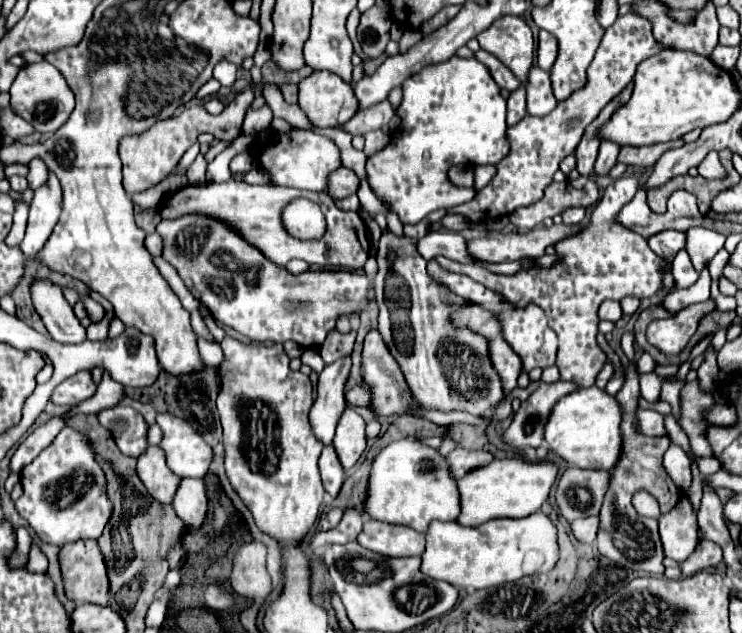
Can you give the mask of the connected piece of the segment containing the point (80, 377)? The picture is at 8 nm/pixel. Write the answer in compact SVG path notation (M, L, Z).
M82 370L82 374L74 374L74 378L64 380L52 394L52 402L56 406L76 406L78 402L94 396L96 382L92 380L90 370Z

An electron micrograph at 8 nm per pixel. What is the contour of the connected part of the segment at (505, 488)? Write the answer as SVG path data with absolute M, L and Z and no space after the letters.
M502 458L478 468L458 480L462 514L458 522L462 526L480 526L492 518L522 518L538 512L548 500L550 490L558 478L558 464L548 460L526 462L524 458Z

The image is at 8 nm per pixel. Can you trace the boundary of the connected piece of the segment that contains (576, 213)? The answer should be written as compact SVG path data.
M570 208L570 210L562 212L564 224L580 224L584 220L584 216L586 216L584 208Z

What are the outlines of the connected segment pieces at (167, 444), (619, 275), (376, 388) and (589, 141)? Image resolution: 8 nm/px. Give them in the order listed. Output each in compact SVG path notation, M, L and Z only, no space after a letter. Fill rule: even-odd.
M158 414L158 426L164 432L162 450L166 452L166 462L174 474L204 478L210 470L212 450L204 438L190 426L190 422L174 414Z
M632 172L628 176L618 178L606 190L600 202L594 206L592 222L586 230L578 232L556 244L558 260L550 268L532 268L522 270L516 276L500 276L488 272L486 268L458 264L444 256L436 256L436 262L458 274L470 276L474 282L484 284L490 290L496 290L504 298L504 302L514 304L516 308L526 308L528 304L536 304L546 312L548 325L558 332L559 350L556 366L562 380L576 382L580 388L592 386L596 382L598 372L606 362L606 354L598 346L598 306L604 300L622 300L626 296L648 298L654 296L662 288L662 270L672 264L662 260L662 256L654 254L648 242L634 234L632 230L614 222L614 216L620 212L624 204L628 204L638 190L638 178Z
M374 328L366 334L364 340L364 352L362 352L362 380L372 390L372 400L368 404L368 410L372 410L378 416L392 416L400 412L418 410L418 402L414 402L414 396L410 394L410 388L406 386L406 380L402 378L402 370L398 370L398 362L390 354L388 346L382 342L380 332Z
M632 84L626 86L626 90L622 90L622 94L618 94L618 98L614 98L612 102L606 104L606 108L602 110L602 114L598 114L598 118L586 126L586 134L582 136L582 142L578 144L574 156L576 156L576 168L582 176L588 176L594 170L594 162L598 156L598 146L600 146L600 138L598 138L598 130L610 120L610 114L614 114L614 110L618 110L618 106L624 106L632 96Z

